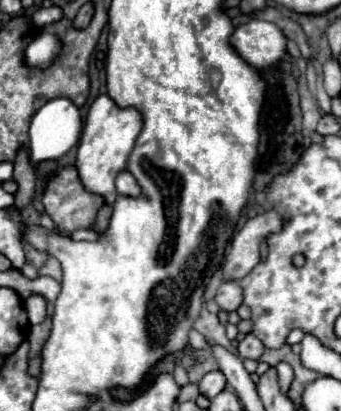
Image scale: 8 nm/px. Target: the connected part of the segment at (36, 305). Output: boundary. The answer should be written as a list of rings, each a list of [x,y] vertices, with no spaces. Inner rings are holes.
[[[35,294],[35,296],[29,296],[25,302],[23,302],[25,310],[27,310],[27,318],[31,324],[39,324],[45,320],[47,312],[45,312],[45,298]]]

